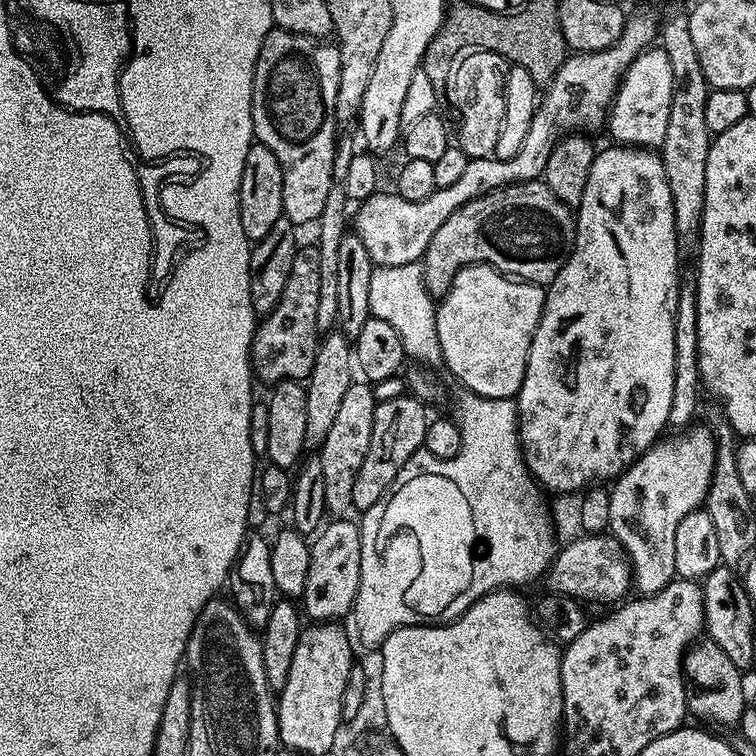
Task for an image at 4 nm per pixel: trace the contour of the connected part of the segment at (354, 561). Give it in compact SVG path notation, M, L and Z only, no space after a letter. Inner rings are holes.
M336 518L325 523L310 544L310 574L306 578L306 590L302 597L302 608L307 619L312 622L343 621L343 616L345 619L351 613L356 601L361 574L362 538L359 523L355 519L352 521L352 518Z

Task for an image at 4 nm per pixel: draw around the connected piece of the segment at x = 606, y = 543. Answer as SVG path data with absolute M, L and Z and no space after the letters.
M607 533L584 534L557 551L556 559L545 573L545 582L547 591L564 593L576 599L618 602L627 597L628 590L631 591L632 567L624 548L614 536Z

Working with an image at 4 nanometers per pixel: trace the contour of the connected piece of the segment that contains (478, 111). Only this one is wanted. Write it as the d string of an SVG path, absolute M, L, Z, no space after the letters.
M478 48L465 52L455 63L455 71L449 76L447 103L457 108L461 114L458 123L460 140L458 147L468 155L468 159L492 156L498 146L498 130L502 130L502 118L506 110L506 78L509 61L502 54Z

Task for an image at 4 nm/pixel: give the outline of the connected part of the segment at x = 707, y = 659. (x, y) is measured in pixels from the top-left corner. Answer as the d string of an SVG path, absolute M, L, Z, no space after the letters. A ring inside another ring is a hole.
M700 638L684 654L684 689L689 713L712 724L739 725L746 707L742 670L715 642Z

